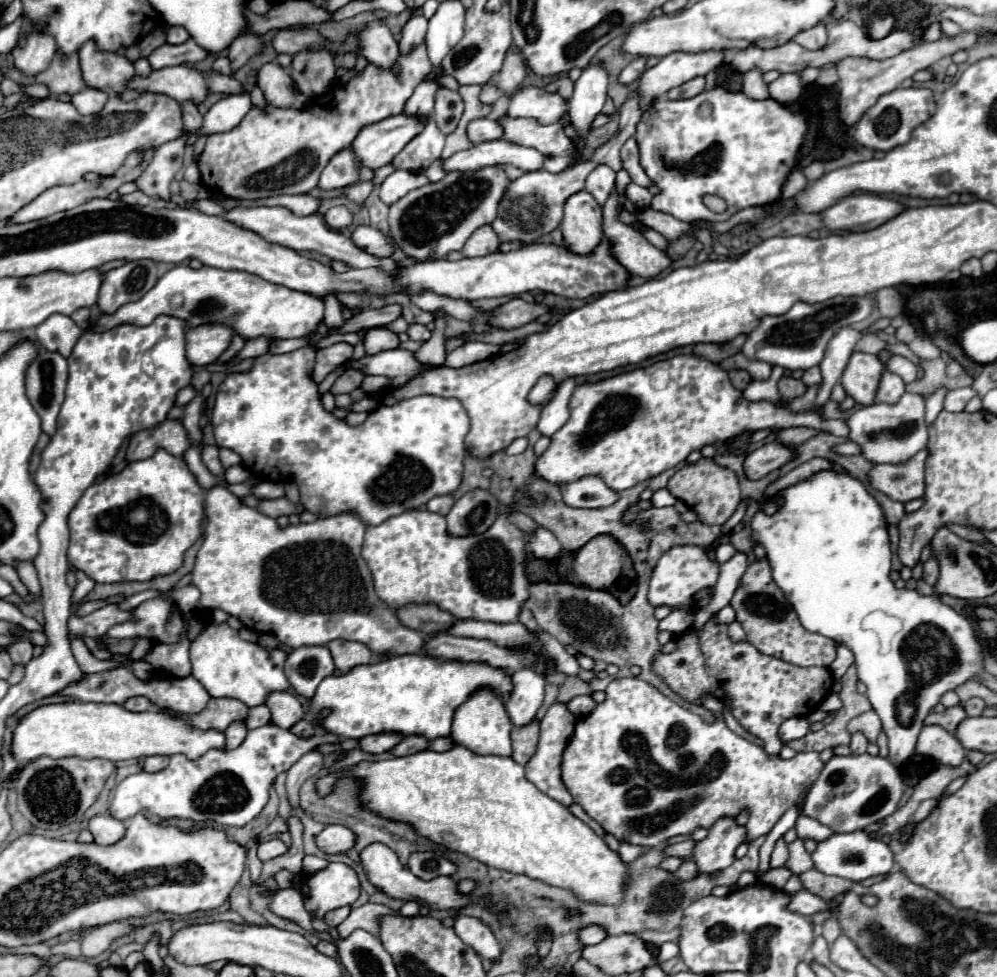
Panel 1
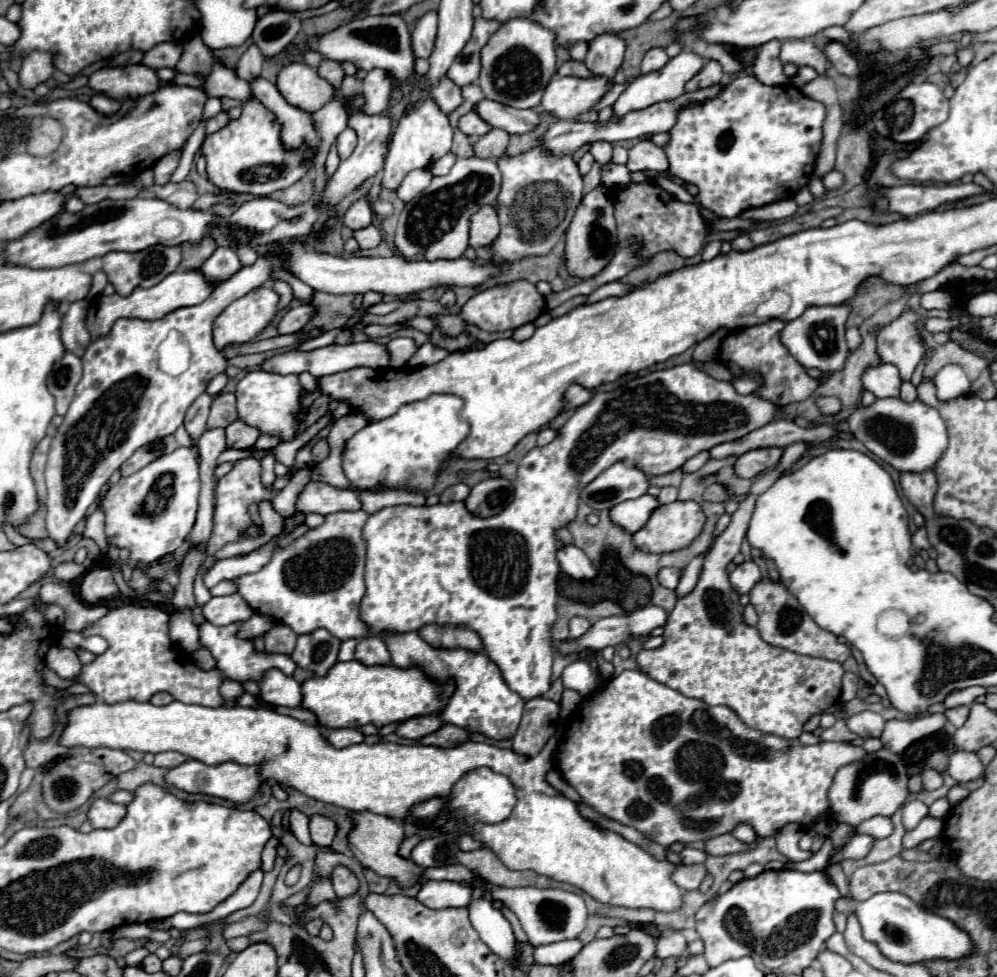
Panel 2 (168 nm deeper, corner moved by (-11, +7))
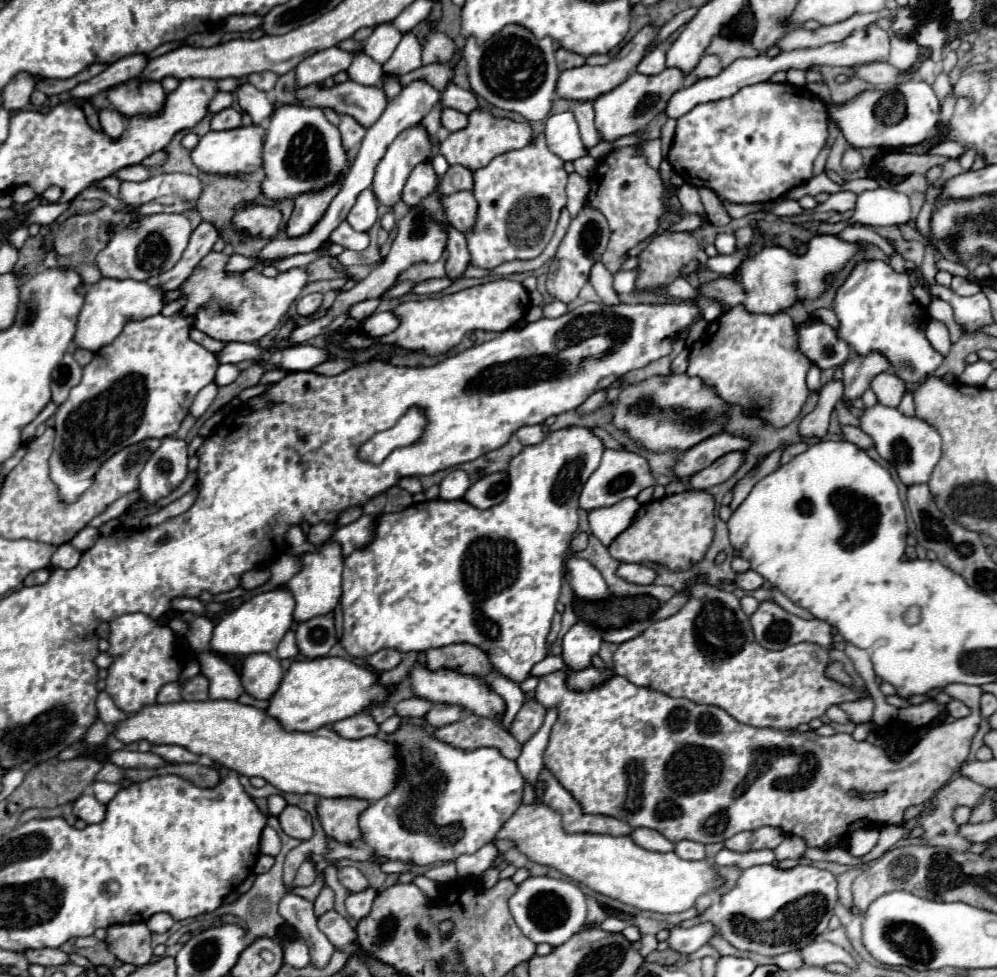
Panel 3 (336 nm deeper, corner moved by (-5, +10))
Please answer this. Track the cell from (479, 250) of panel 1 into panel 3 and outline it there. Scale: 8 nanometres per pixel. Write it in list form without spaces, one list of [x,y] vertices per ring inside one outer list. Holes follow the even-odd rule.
[[[459,191],[451,197],[443,199],[443,207],[447,213],[447,221],[461,233],[467,233],[475,225],[475,217],[479,211],[479,205],[471,191]]]

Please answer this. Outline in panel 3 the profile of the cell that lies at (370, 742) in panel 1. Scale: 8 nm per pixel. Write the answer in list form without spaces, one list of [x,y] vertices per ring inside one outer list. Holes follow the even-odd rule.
[[[433,705],[431,711],[425,715],[425,721],[433,727],[443,727],[443,725],[459,721],[463,715],[465,715],[463,709],[455,705]]]

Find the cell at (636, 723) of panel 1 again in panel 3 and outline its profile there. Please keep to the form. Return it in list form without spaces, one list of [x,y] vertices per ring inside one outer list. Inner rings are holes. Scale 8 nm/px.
[[[555,671],[555,673],[549,673],[545,677],[539,679],[539,685],[535,689],[537,693],[537,701],[541,705],[545,705],[547,709],[549,707],[557,707],[559,709],[559,717],[557,717],[557,723],[555,727],[551,729],[551,737],[549,737],[549,745],[545,749],[545,767],[551,769],[553,777],[581,803],[583,811],[585,813],[601,813],[601,815],[609,815],[609,817],[617,817],[617,819],[623,819],[627,821],[633,829],[637,827],[647,827],[647,829],[655,829],[659,831],[661,835],[665,835],[669,841],[677,843],[677,841],[683,841],[683,839],[691,839],[691,841],[699,841],[699,843],[721,843],[723,839],[729,839],[733,837],[735,833],[741,833],[741,831],[753,831],[753,829],[759,829],[759,827],[765,827],[765,825],[771,825],[771,827],[779,827],[783,829],[785,833],[789,835],[799,835],[799,837],[805,837],[807,845],[809,847],[827,847],[827,843],[835,843],[839,845],[849,833],[853,833],[855,829],[861,829],[861,827],[871,827],[871,825],[901,825],[903,823],[903,811],[911,805],[921,805],[925,801],[931,799],[931,795],[941,789],[951,777],[953,773],[959,769],[959,765],[967,759],[969,755],[969,747],[971,747],[971,739],[975,737],[975,733],[979,731],[979,725],[981,725],[981,713],[979,713],[979,697],[981,697],[981,689],[975,687],[975,685],[963,685],[963,683],[953,683],[953,685],[947,685],[943,689],[947,695],[951,695],[953,699],[959,699],[963,701],[969,709],[971,709],[971,721],[953,721],[953,723],[947,723],[945,727],[931,727],[929,733],[897,763],[897,761],[891,761],[885,751],[877,745],[871,745],[867,741],[855,741],[851,735],[831,735],[831,737],[817,737],[813,731],[807,731],[807,733],[799,733],[799,731],[777,731],[777,729],[757,729],[757,727],[751,727],[751,725],[743,725],[739,721],[735,721],[727,711],[715,707],[715,705],[697,705],[689,699],[675,699],[675,697],[669,697],[661,691],[653,691],[649,687],[639,687],[639,685],[633,685],[629,679],[621,677],[621,675],[613,675],[611,679],[607,679],[603,685],[591,689],[591,691],[571,691],[565,687],[565,671]],[[849,789],[859,789],[859,791],[885,791],[883,797],[877,797],[877,799],[869,799],[869,801],[863,801],[863,799],[857,799],[857,797],[849,797],[847,791]]]

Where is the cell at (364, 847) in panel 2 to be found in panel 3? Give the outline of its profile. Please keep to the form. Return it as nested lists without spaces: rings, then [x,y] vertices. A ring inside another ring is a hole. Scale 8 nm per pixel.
[[[319,799],[317,811],[327,837],[353,845],[361,839],[359,815],[369,807],[365,799]]]

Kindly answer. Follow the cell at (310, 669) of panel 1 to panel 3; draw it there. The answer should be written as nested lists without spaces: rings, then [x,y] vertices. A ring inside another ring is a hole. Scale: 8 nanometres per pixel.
[[[333,615],[313,617],[305,623],[299,623],[295,635],[297,635],[299,653],[303,657],[307,659],[325,657],[331,651],[331,647],[337,643]]]

